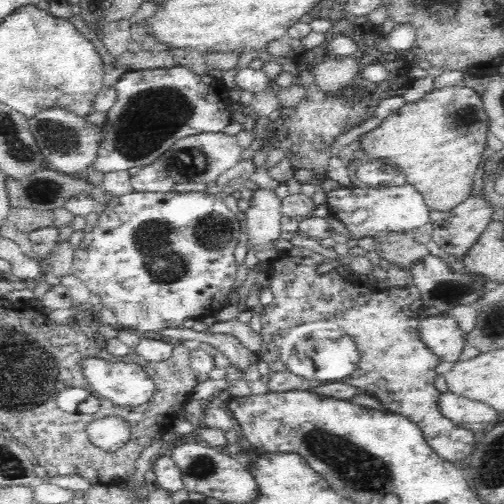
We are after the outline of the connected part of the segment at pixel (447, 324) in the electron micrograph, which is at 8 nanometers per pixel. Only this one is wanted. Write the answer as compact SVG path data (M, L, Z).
M446 315L422 316L420 326L421 339L439 356L442 361L457 363L464 352L467 340L458 320Z

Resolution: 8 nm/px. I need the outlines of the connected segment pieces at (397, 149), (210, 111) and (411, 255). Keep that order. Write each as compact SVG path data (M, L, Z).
M464 85L449 86L434 89L416 103L410 103L390 114L378 128L360 136L359 141L367 156L386 159L389 163L396 164L407 183L424 195L432 212L450 214L472 192L474 172L481 164L482 154L487 149L488 123L482 97Z
M176 66L172 70L127 70L115 85L117 102L107 112L104 141L101 145L98 161L93 165L100 174L124 172L130 168L143 168L159 160L178 141L188 136L211 132L218 134L233 122L233 101L229 89L221 79L212 76L197 76L185 66Z
M378 232L373 236L375 251L383 262L391 260L392 264L408 266L421 262L430 254L426 242L404 232Z

